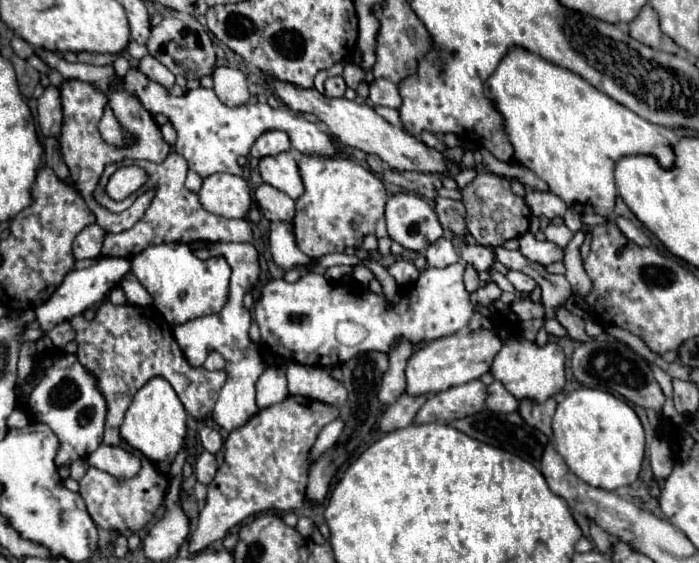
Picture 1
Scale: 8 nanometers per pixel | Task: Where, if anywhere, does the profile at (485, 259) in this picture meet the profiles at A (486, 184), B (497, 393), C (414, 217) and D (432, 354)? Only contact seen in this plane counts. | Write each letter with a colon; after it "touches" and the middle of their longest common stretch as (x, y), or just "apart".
A: touches (481, 244)
B: apart
C: apart
D: apart

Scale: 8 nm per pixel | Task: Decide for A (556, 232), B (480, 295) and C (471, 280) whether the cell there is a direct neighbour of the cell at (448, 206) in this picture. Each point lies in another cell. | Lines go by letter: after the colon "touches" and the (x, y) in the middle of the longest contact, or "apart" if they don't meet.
A: apart
B: apart
C: apart

